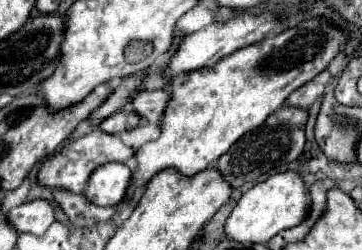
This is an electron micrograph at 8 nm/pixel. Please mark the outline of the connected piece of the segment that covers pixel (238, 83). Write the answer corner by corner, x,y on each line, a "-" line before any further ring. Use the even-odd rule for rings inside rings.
307,18
299,26
289,28
275,38
225,56
215,66
179,74
179,78
171,82
171,98
159,122
161,136
137,148
137,168
131,174
129,190
123,202
109,208
97,208
95,204
87,202
83,194
63,190
53,192
55,202
67,214
71,224
79,228
91,228
99,222
109,222
121,210
121,206
131,200
135,188
145,186
161,170
173,168
183,176
195,176
197,172
203,172
215,164
217,158
223,156
245,132
257,128
269,114
281,108
293,90
323,72
327,64
341,52
345,40
345,32
327,24
325,18
-
227,86
235,86
231,96

